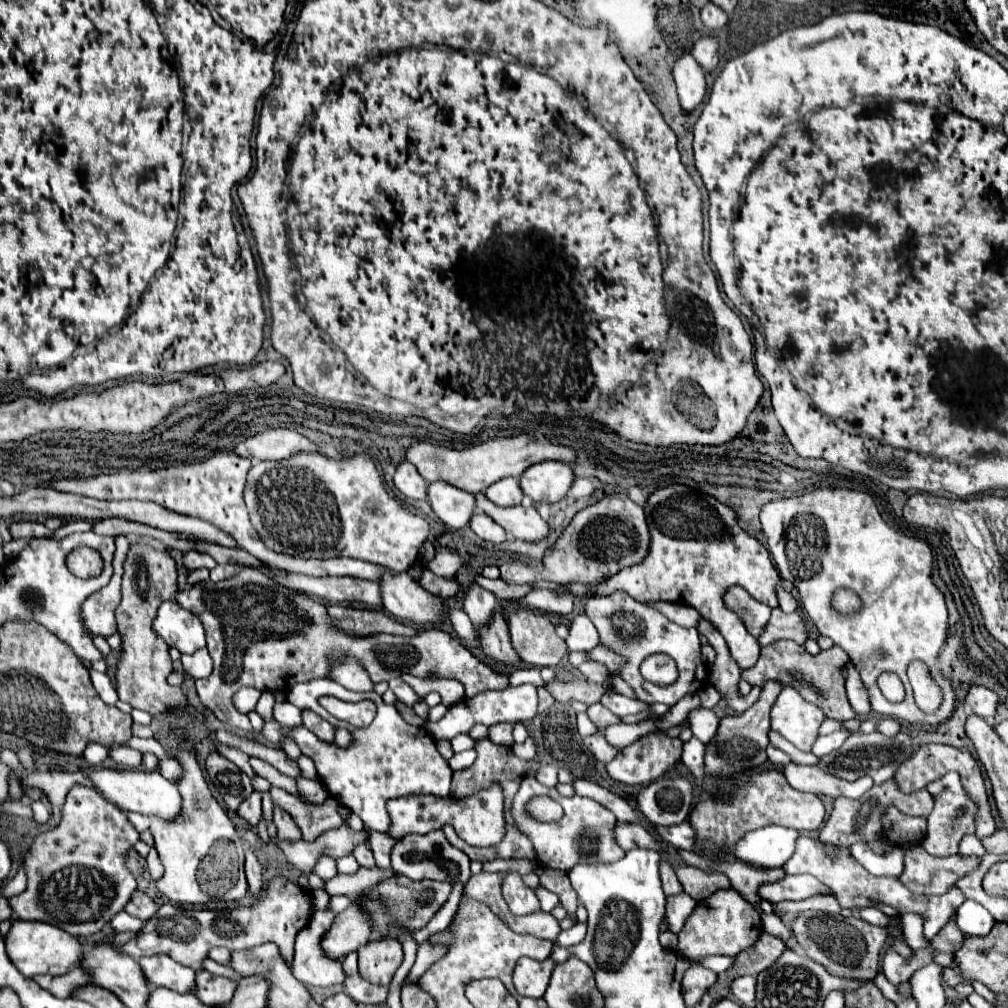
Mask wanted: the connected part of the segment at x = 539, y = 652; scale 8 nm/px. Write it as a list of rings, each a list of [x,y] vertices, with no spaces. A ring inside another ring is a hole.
[[[521,610],[509,616],[509,636],[515,652],[529,666],[555,668],[567,654],[565,640],[555,634],[553,622],[533,610]]]

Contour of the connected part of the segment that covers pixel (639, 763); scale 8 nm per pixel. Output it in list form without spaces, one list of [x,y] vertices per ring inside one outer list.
[[[653,732],[647,734],[643,738],[639,738],[637,742],[625,746],[609,764],[607,764],[607,772],[613,780],[621,782],[621,784],[629,784],[629,786],[639,786],[639,784],[651,784],[653,780],[661,778],[665,772],[669,772],[671,768],[675,768],[675,764],[681,758],[681,748],[683,742],[681,738],[671,738],[667,736],[667,732]]]

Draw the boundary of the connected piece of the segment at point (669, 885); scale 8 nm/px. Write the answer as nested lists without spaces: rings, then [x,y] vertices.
[[[661,860],[661,864],[659,864],[659,872],[661,872],[663,890],[665,890],[667,894],[679,894],[679,892],[683,890],[681,884],[679,884],[679,880],[677,880],[675,870],[671,868],[671,864],[669,864],[667,860]]]

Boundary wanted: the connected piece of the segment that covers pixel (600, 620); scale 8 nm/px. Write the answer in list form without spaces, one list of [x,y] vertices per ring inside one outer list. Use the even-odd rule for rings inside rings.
[[[617,590],[609,596],[589,598],[585,602],[585,614],[599,632],[599,644],[623,658],[629,658],[629,662],[633,662],[633,692],[635,692],[637,700],[649,702],[649,704],[663,702],[663,704],[673,706],[685,694],[695,694],[705,684],[707,666],[701,662],[701,642],[699,632],[695,628],[683,628],[683,626],[671,622],[665,614],[631,598],[623,590]],[[657,652],[669,654],[679,668],[677,682],[673,682],[671,686],[665,686],[665,688],[647,682],[639,672],[639,664],[647,656],[657,654]]]

